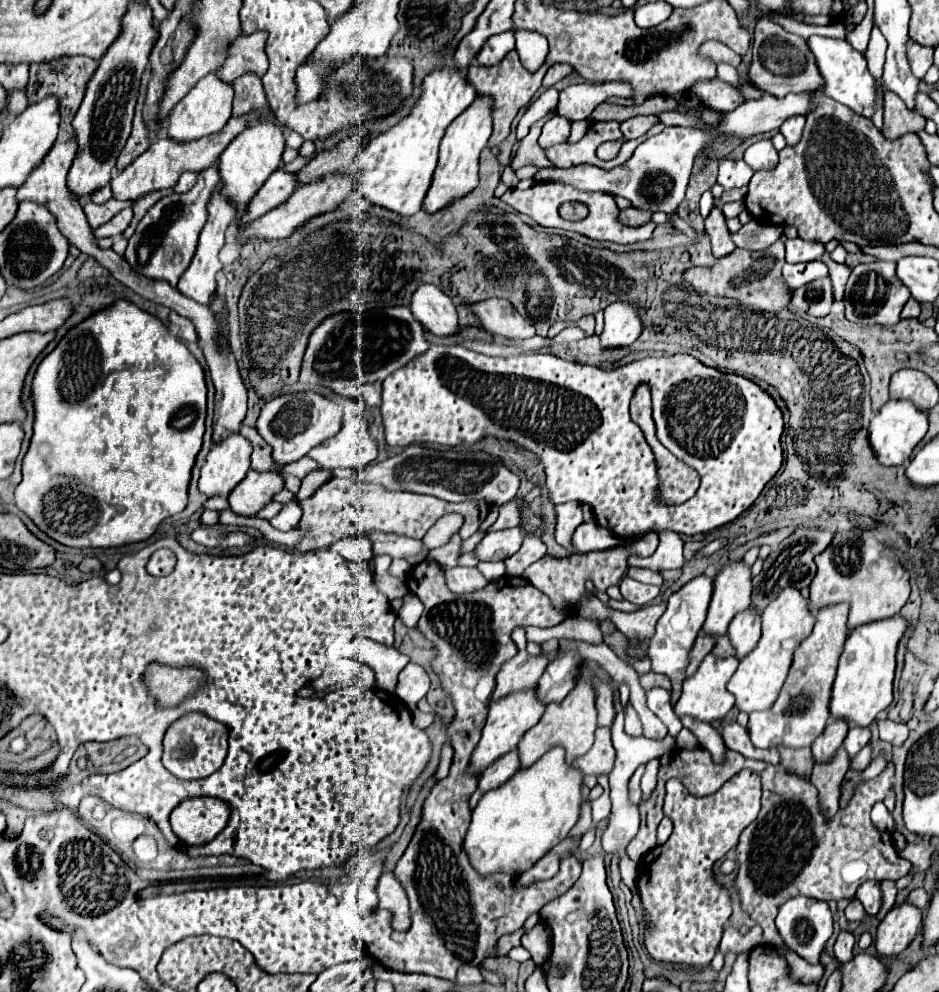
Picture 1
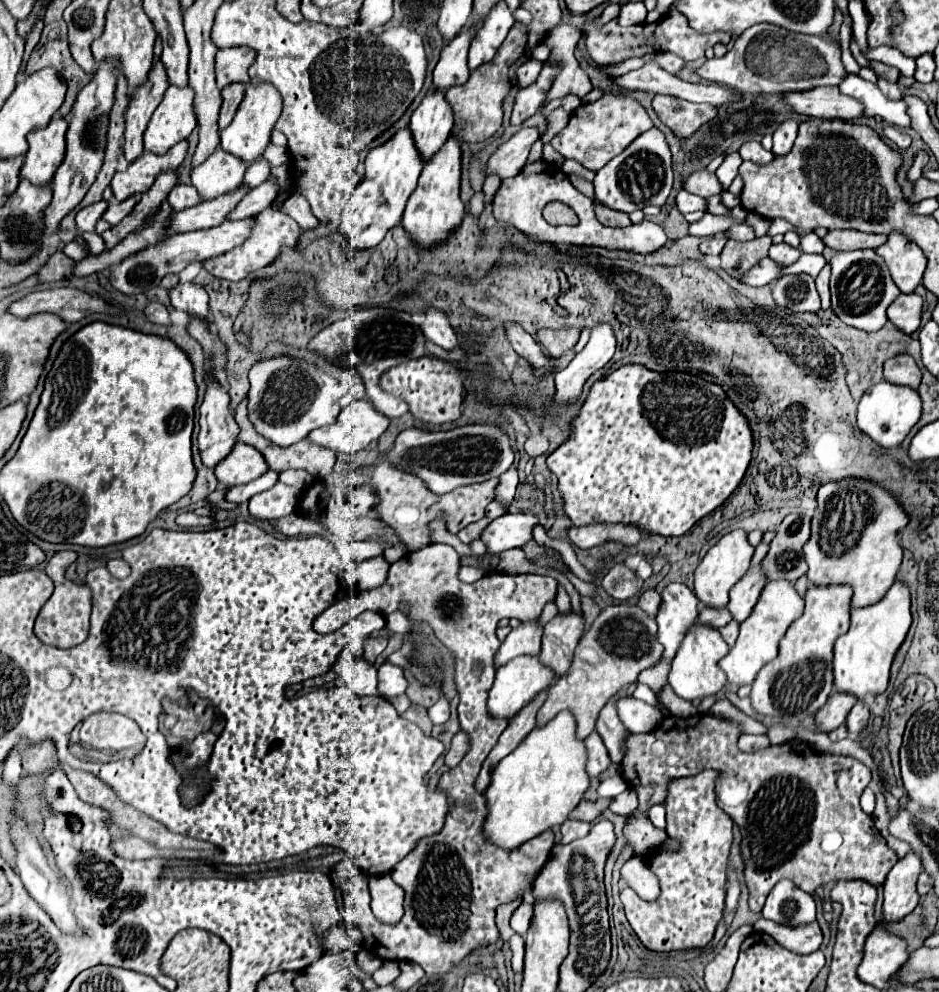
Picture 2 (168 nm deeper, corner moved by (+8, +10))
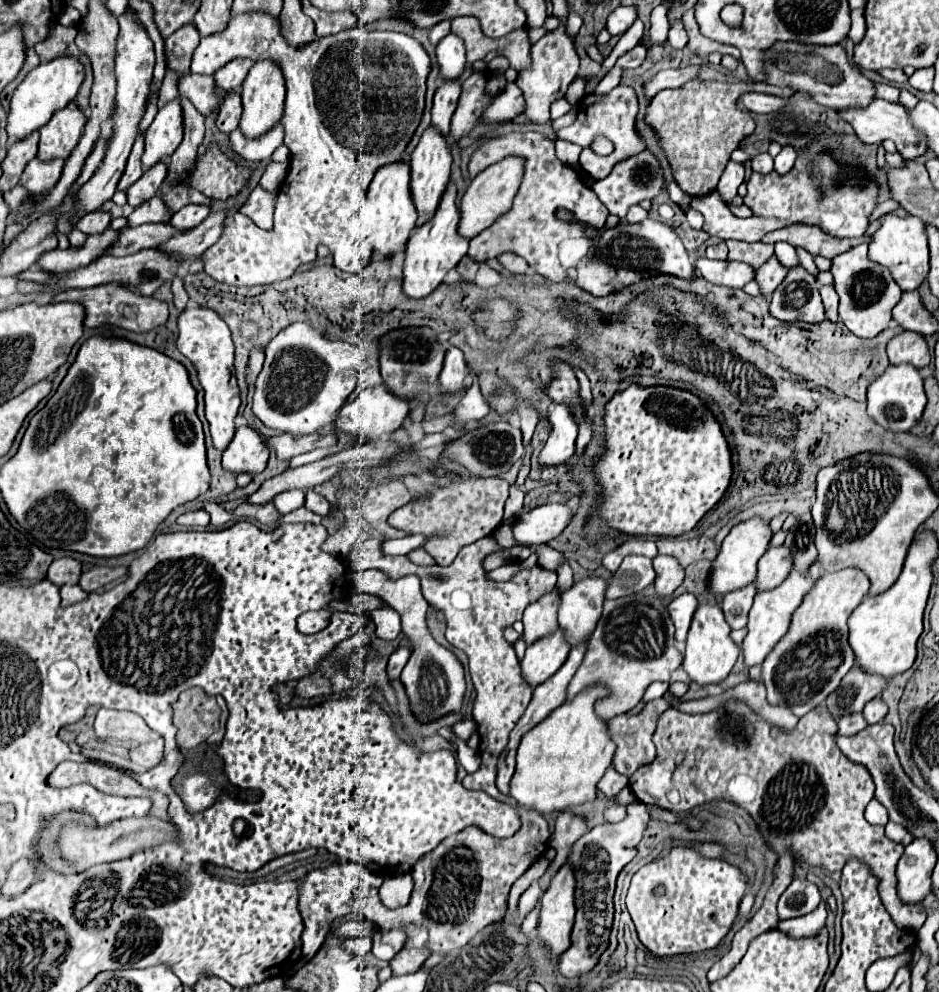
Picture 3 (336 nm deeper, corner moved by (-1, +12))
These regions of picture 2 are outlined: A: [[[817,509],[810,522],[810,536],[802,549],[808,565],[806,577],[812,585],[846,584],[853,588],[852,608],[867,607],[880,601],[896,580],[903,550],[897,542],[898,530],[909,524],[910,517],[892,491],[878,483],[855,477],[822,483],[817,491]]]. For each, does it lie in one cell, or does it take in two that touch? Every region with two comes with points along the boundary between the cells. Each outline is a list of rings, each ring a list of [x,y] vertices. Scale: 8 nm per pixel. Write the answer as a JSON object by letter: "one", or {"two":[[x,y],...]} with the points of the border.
{"A":"one"}

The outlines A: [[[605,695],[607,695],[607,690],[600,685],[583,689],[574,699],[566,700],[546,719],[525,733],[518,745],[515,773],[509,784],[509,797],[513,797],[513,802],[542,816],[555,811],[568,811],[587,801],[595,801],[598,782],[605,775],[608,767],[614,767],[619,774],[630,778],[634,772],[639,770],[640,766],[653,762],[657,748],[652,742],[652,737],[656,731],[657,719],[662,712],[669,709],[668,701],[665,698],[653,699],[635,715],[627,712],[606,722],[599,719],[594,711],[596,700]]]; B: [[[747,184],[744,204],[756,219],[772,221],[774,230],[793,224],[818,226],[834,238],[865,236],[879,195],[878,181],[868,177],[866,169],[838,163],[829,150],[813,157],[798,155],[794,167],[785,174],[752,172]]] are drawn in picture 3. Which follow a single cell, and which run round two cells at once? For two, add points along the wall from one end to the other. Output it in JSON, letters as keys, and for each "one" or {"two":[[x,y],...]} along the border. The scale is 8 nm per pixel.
{"A":{"two":[[607,722],[607,734],[614,744],[611,766]]},"B":"one"}

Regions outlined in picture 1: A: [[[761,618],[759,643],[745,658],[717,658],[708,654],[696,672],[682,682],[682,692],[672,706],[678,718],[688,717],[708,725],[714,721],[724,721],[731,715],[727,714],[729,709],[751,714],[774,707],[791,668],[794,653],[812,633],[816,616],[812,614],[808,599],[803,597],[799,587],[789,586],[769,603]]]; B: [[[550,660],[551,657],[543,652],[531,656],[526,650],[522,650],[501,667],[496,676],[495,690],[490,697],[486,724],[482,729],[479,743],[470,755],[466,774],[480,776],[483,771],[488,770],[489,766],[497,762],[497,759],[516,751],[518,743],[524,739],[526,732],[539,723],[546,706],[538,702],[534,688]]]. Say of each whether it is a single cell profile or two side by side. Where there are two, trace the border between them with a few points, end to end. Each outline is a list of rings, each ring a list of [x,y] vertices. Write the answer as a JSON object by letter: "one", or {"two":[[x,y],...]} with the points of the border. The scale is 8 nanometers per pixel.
{"A":{"two":[[740,660],[726,685],[726,688],[734,698],[733,705],[735,708]]},"B":{"two":[[533,690],[519,690],[490,702]]}}

